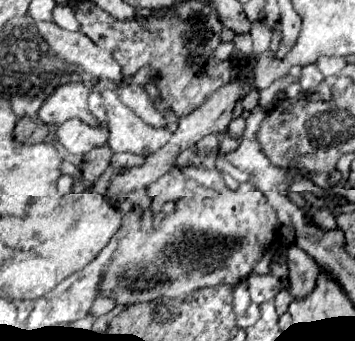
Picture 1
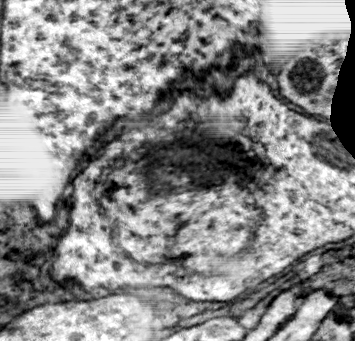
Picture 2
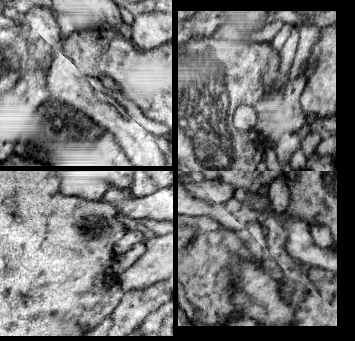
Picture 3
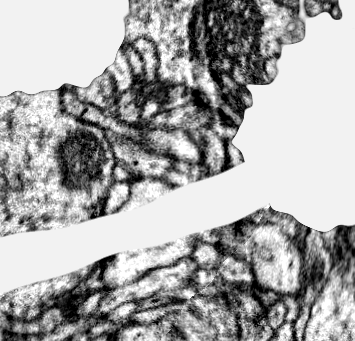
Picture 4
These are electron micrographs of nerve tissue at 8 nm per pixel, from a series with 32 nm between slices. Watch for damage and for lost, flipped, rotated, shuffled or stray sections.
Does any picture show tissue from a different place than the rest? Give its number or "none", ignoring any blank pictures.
2

